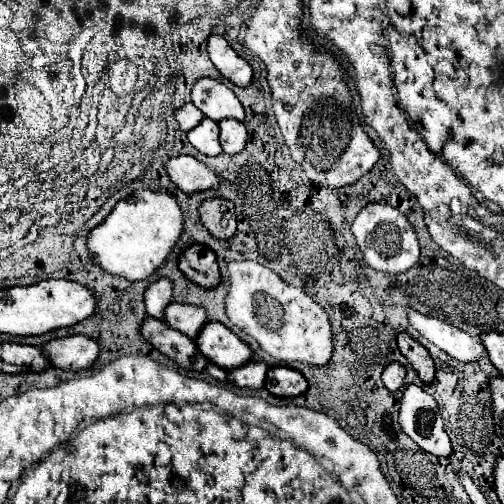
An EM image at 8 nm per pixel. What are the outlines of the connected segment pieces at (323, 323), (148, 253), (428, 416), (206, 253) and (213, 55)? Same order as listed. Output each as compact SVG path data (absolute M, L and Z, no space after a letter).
M238 260L228 264L228 274L230 274L230 288L226 296L226 316L234 326L244 330L248 336L252 336L264 352L274 356L280 362L308 362L316 366L328 364L334 344L332 344L332 330L328 322L328 314L302 290L296 286L286 284L276 272L270 268L252 262L252 260Z
M136 190L132 196L120 200L104 222L100 222L86 240L92 262L112 276L122 276L130 282L146 280L160 268L178 242L184 228L184 218L172 194L152 190Z
M406 386L400 400L400 426L422 450L434 456L452 454L438 404L420 386Z
M192 244L178 256L178 268L182 274L202 288L214 288L220 284L220 270L214 252L208 246Z
M210 34L206 40L206 50L212 64L220 70L224 78L234 82L236 86L250 86L252 68L232 50L232 46L216 34Z

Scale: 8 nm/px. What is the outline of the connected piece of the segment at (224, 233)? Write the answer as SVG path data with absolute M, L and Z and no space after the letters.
M224 198L206 200L200 206L200 220L214 238L228 240L230 236L236 234L236 214L234 204L230 200Z

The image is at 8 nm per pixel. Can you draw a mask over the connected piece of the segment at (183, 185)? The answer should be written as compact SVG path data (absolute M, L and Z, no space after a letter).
M194 156L170 158L164 164L164 168L166 168L170 182L176 188L180 188L182 192L188 192L188 194L214 188L220 182L216 178L216 174L210 168L206 168L206 164L198 162Z

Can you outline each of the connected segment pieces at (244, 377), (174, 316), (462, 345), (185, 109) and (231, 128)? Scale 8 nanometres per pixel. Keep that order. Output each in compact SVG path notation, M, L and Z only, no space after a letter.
M250 360L234 370L224 370L218 368L216 364L208 364L208 374L220 382L232 382L236 386L246 386L246 388L262 388L268 368L270 366L262 360Z
M170 302L168 308L164 310L164 322L170 328L180 330L182 334L186 334L188 338L194 340L198 336L198 332L202 330L202 326L208 322L208 318L206 318L206 310L204 308Z
M406 310L406 312L408 312L408 324L412 324L412 328L416 328L428 342L436 344L442 352L450 354L452 358L460 362L472 362L484 356L486 350L478 338L472 338L460 328L454 328L438 318L420 314L416 310Z
M188 102L188 104L184 104L182 108L178 108L174 112L174 118L176 118L176 122L178 122L178 126L180 126L182 132L190 132L194 126L200 124L202 112L192 102Z
M226 118L220 124L220 144L226 154L238 154L246 146L246 126L234 118Z

